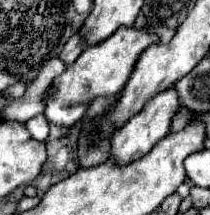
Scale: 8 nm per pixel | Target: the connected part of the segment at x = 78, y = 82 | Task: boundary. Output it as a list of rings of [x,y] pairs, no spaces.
[[[119,27],[109,39],[105,39],[105,43],[97,43],[97,47],[85,47],[77,61],[73,65],[67,65],[65,71],[53,81],[51,91],[45,93],[45,119],[65,129],[77,125],[89,111],[93,99],[97,99],[99,95],[117,95],[125,87],[141,53],[157,41],[159,39],[155,35],[149,35],[143,29]]]

